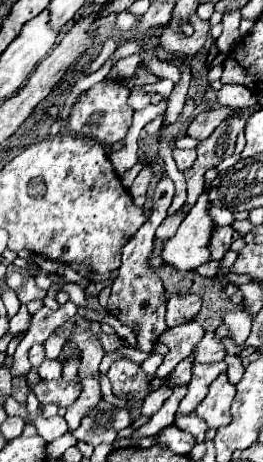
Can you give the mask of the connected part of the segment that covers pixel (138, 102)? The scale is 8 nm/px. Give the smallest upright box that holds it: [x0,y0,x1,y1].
[129,91,155,109]

